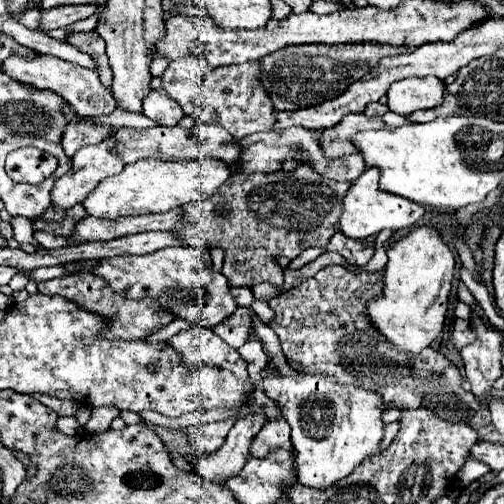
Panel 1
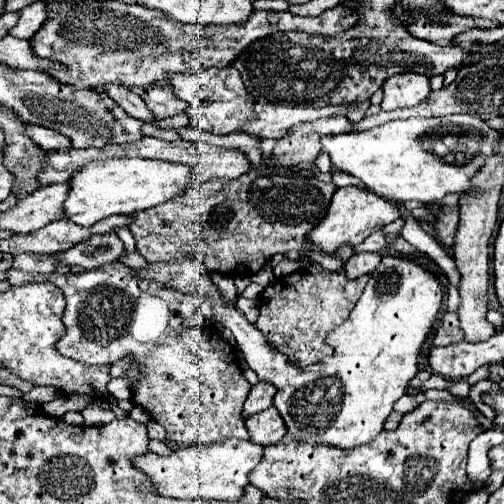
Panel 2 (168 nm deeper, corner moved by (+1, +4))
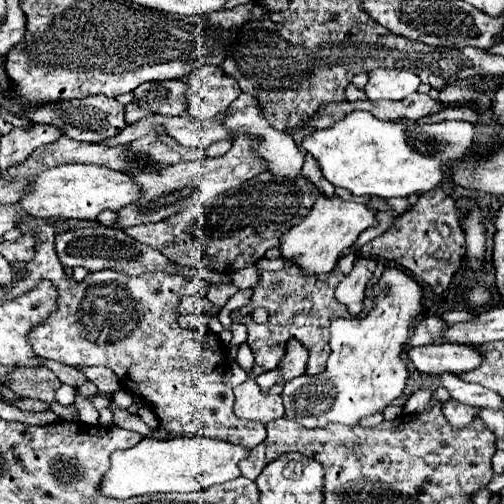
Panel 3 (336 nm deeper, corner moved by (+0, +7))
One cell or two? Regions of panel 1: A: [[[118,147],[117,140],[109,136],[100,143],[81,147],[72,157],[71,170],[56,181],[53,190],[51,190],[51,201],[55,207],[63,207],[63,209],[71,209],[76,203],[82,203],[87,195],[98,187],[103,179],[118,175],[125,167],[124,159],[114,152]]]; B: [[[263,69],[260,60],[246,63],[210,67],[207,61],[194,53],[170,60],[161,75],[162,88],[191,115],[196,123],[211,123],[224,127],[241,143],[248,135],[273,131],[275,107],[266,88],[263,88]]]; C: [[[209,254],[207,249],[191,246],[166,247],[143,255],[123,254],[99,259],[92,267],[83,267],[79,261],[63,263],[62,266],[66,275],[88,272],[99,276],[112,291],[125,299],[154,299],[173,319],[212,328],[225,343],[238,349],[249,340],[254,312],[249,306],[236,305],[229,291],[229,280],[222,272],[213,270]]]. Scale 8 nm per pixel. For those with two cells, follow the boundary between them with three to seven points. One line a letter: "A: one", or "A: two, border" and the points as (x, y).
A: one
B: one
C: two, border (237, 307), (224, 318), (212, 328)

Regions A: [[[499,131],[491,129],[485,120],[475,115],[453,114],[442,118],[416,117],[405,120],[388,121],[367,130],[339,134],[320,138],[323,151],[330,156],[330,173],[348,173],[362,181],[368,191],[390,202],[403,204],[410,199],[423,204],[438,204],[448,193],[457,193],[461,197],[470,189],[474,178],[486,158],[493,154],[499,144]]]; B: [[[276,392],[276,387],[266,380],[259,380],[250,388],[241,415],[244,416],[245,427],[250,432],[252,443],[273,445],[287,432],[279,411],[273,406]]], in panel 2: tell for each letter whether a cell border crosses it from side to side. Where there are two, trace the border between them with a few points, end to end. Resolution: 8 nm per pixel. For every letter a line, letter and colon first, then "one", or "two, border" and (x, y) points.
A: one
B: two, border (272, 406), (270, 405), (263, 410), (248, 413), (244, 416)

